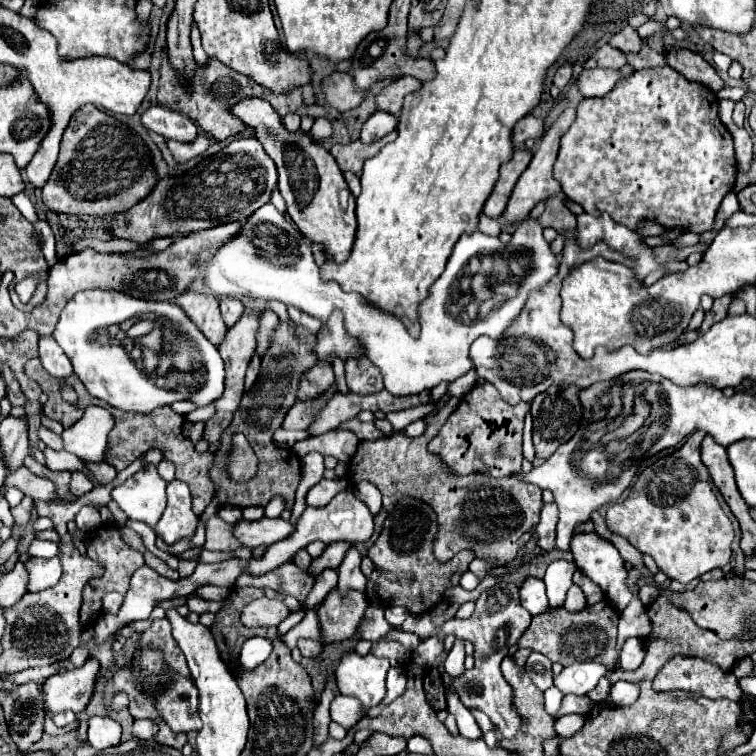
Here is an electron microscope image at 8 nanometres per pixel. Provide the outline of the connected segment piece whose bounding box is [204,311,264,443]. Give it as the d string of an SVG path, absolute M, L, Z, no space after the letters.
M248 311L248 313L244 313L238 319L238 323L228 329L228 335L226 335L224 343L218 347L220 357L222 357L222 361L226 365L226 389L224 389L224 395L214 401L216 415L210 421L206 421L204 437L210 443L218 443L222 433L230 427L234 411L236 411L236 407L238 407L238 403L240 403L240 399L244 395L244 373L246 373L246 369L248 369L248 365L252 361L252 355L256 353L256 337L258 337L258 331L260 331L260 317L262 317L262 313L264 311Z

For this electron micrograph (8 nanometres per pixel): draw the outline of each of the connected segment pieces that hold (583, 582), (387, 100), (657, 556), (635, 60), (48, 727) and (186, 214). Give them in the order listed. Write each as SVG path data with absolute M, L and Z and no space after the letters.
M576 569L576 573L574 573L573 576L574 584L578 585L578 587L583 590L589 605L594 605L605 600L605 595L600 587L592 583L585 575L582 575L578 569Z
M400 77L398 81L394 81L392 85L388 85L386 89L382 89L376 95L378 111L386 111L386 113L392 113L392 115L398 115L400 109L402 109L404 95L408 95L412 91L418 91L420 87L422 87L422 83L418 79L414 79L414 77Z
M704 431L692 433L666 461L662 459L644 469L632 485L630 495L606 511L606 527L614 535L626 537L638 551L650 555L670 579L682 583L690 583L706 571L728 565L730 543L734 539L732 521L722 511L708 469L700 459L704 435Z
M641 38L641 43L642 48L638 53L629 53L626 56L629 65L632 65L635 70L666 65L666 55L663 52L652 50L644 38Z
M47 712L45 713L44 718L45 718L44 732L49 735L62 735L64 733L68 733L70 729L74 729L74 727L78 727L78 721L74 721L72 725L59 728L55 726L55 724L52 721L51 716Z
M246 137L246 139L236 139L228 147L224 147L220 153L212 157L204 157L194 169L186 171L180 177L164 177L154 185L150 195L136 203L128 213L118 215L112 223L112 235L118 239L132 239L146 243L154 237L172 237L172 235L188 235L196 233L202 229L212 229L220 223L230 223L230 221L244 221L248 219L258 207L270 201L270 193L276 187L278 173L276 173L276 163L268 157L264 147L256 137Z

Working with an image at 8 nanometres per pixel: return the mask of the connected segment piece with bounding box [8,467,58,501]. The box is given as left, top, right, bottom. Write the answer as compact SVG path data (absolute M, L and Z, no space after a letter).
M20 467L12 475L8 475L8 485L18 485L24 495L30 495L36 501L58 501L56 485L50 479L36 477L26 467Z

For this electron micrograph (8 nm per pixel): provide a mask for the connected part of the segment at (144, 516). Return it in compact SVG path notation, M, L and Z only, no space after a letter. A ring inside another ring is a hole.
M156 465L140 469L128 481L112 489L112 499L128 519L154 527L166 505L166 481L156 473Z

